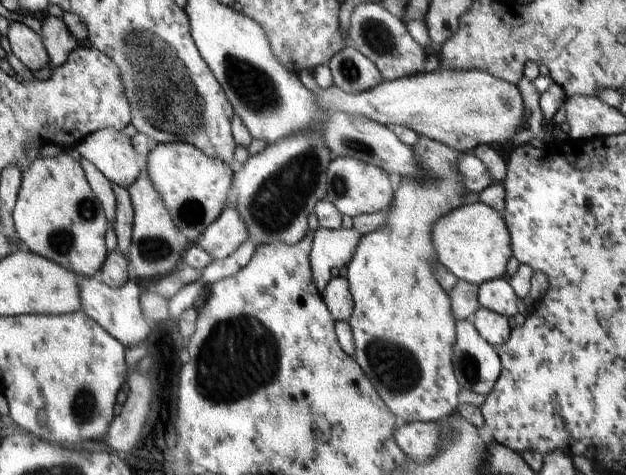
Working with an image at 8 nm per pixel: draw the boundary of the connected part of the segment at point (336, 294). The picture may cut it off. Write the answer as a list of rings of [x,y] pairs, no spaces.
[[[330,278],[323,291],[322,299],[335,320],[347,322],[352,315],[354,304],[346,278]]]

